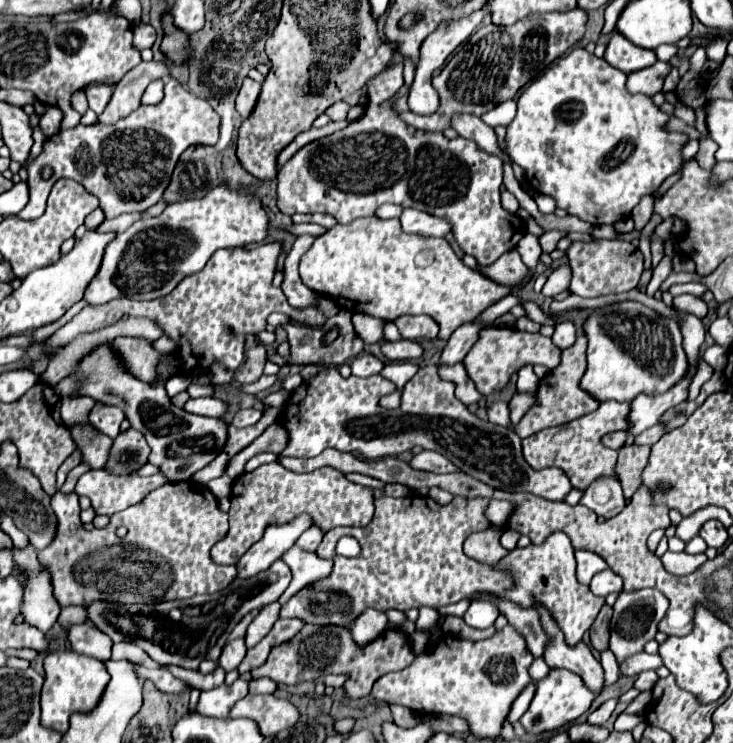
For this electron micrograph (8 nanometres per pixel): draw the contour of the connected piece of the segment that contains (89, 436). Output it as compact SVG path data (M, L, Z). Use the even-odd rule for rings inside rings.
M74 424L70 426L70 434L82 452L82 462L90 468L102 468L108 456L108 448L112 446L112 438L104 436L90 424Z

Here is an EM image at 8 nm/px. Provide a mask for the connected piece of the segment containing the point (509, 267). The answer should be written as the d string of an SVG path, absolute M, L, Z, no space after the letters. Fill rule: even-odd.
M518 250L506 252L494 264L488 264L488 266L478 264L478 270L484 276L488 276L488 278L500 282L500 284L506 284L506 286L512 286L512 284L524 280L524 276L528 276L528 272L530 272L528 266L522 262Z

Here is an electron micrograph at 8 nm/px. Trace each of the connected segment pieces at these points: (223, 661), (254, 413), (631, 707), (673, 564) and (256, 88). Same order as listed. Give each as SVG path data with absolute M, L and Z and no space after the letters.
M240 638L240 640L228 642L228 644L224 646L224 652L222 652L218 664L220 664L226 672L230 672L230 670L236 670L236 668L238 668L238 664L242 662L244 656L246 656L246 646L244 646L244 640Z
M256 408L238 410L238 414L236 414L236 416L234 416L234 420L232 420L232 426L237 428L252 426L252 424L256 424L256 422L260 420L260 416L262 416L262 412L260 412L260 410L256 410Z
M651 691L641 692L630 704L628 704L628 708L626 708L625 712L628 714L636 714L641 710L644 711L652 702L652 693Z
M666 552L662 556L662 564L664 568L670 572L670 574L676 574L676 576L684 576L684 574L690 574L694 572L700 564L704 564L708 558L706 554L688 554L688 552Z
M246 76L244 82L242 82L242 88L240 88L238 96L236 96L236 110L240 112L242 118L250 116L250 112L252 112L252 108L256 104L258 94L260 94L260 82L256 82L256 80Z

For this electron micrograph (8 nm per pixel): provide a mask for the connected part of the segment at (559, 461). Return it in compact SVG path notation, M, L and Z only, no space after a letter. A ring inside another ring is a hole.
M604 402L600 408L588 416L582 416L578 420L572 420L566 426L556 426L556 428L544 428L528 438L522 440L524 454L528 456L528 464L536 466L536 470L542 470L546 466L556 466L562 468L568 478L572 480L574 488L586 490L588 484L592 484L600 476L616 476L616 450L608 450L600 444L600 438L608 432L614 430L624 430L624 416L628 416L630 404L616 404L616 402ZM568 430L568 438L564 442L558 442L558 432Z

